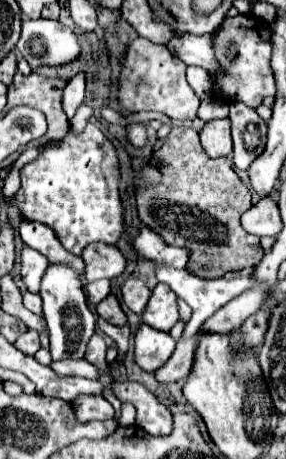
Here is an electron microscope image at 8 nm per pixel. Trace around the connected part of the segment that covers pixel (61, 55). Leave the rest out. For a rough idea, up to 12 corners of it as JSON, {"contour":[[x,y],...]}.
{"contour":[[24,19],[16,49],[32,69],[80,57],[64,23]]}

